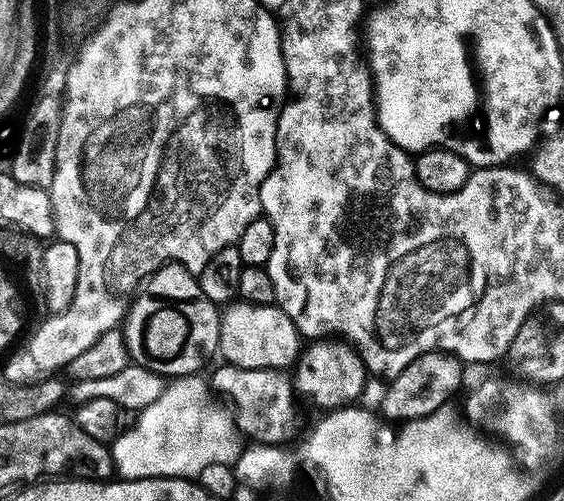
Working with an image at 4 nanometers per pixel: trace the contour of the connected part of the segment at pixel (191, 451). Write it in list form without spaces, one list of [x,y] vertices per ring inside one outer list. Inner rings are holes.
[[[185,376],[171,379],[165,385],[162,396],[154,400],[144,410],[135,415],[136,423],[123,429],[110,443],[112,464],[115,473],[121,479],[133,478],[191,478],[195,479],[208,464],[226,464],[232,466],[246,449],[242,431],[236,424],[233,411],[227,405],[219,406],[215,402],[209,383],[200,376]]]

